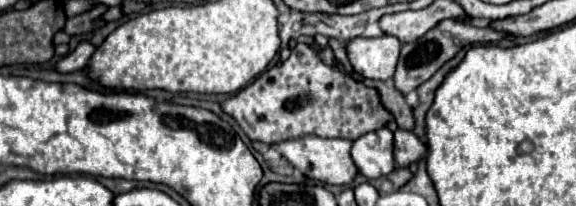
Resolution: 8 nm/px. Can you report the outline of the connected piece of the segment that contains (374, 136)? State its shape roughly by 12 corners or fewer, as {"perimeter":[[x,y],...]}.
{"perimeter":[[388,128],[354,140],[352,158],[366,178],[390,174],[394,134]]}

